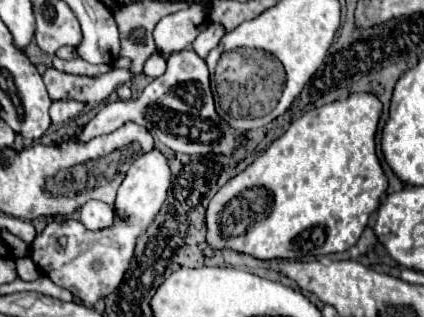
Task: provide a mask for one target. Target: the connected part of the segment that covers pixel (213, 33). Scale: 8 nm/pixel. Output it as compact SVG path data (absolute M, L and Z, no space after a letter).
M211 22L209 28L207 28L205 32L201 32L201 34L193 40L193 50L195 50L195 54L201 56L201 58L207 58L207 54L219 44L219 40L221 40L223 34L225 34L223 26Z

